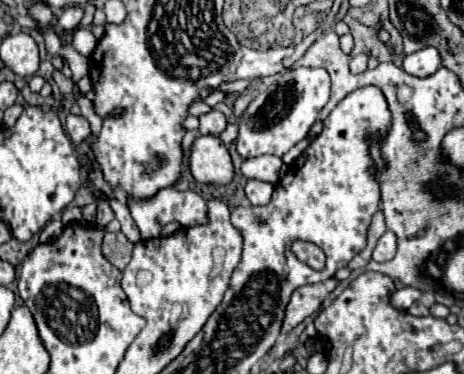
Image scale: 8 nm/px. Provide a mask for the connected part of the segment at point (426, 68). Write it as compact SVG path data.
M435 47L419 49L403 59L403 69L415 77L429 77L441 67L441 55Z

